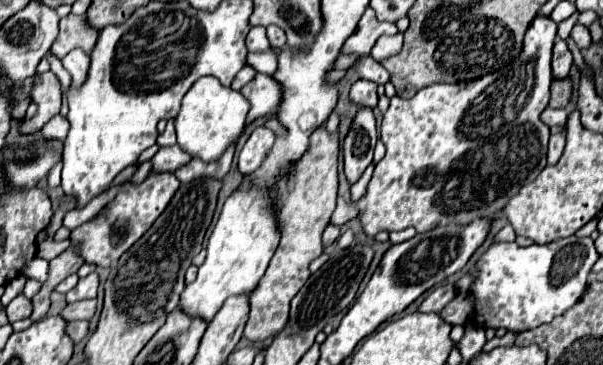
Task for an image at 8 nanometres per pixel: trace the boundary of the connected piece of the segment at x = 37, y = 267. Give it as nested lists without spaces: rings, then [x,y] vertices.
[[[35,257],[29,262],[23,271],[27,278],[34,278],[39,282],[45,282],[48,277],[49,262],[45,259]]]

